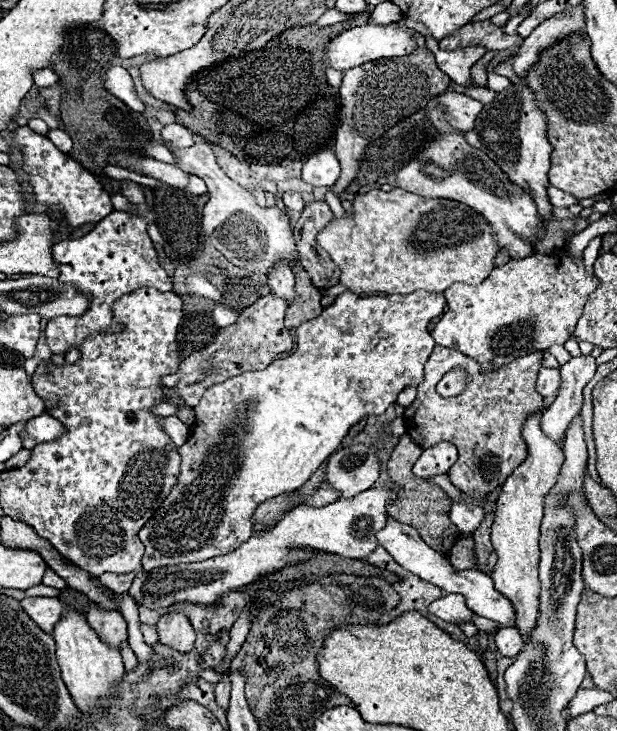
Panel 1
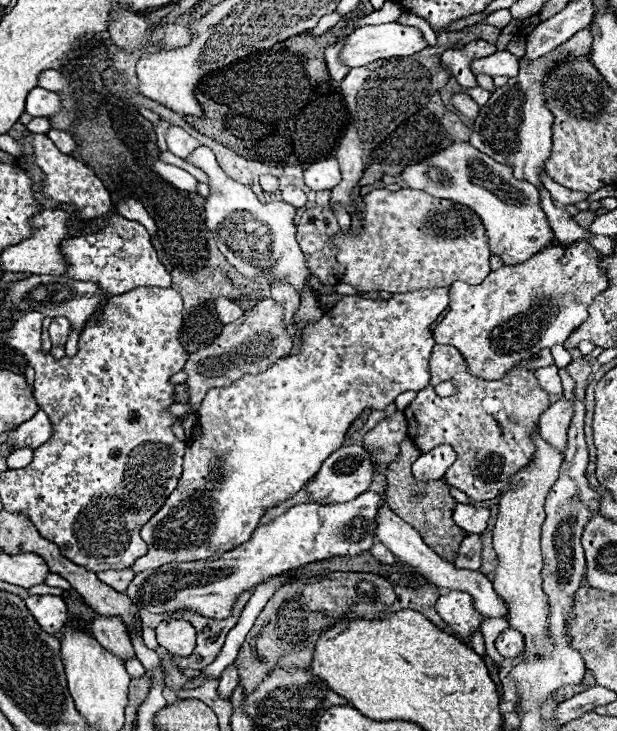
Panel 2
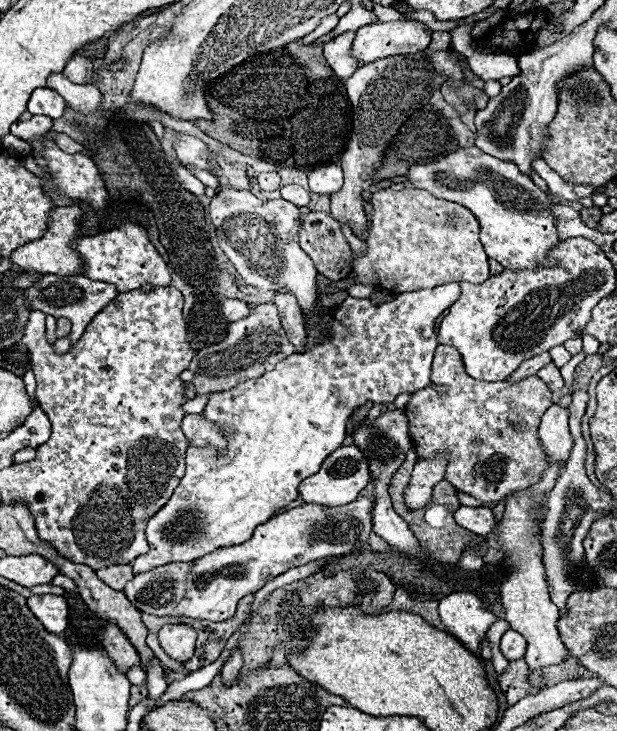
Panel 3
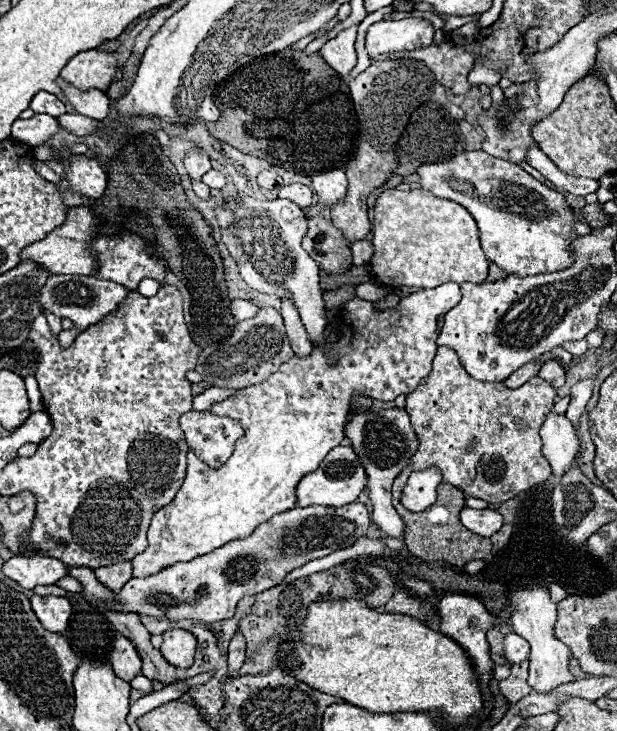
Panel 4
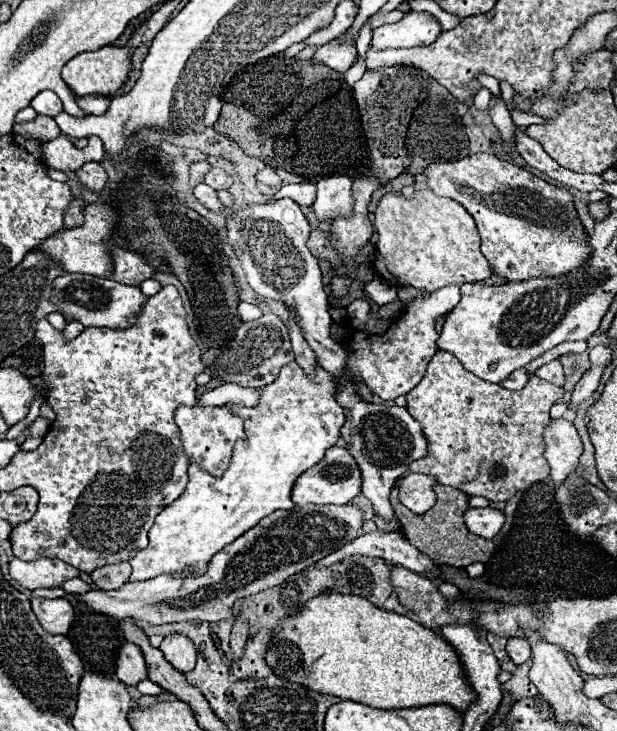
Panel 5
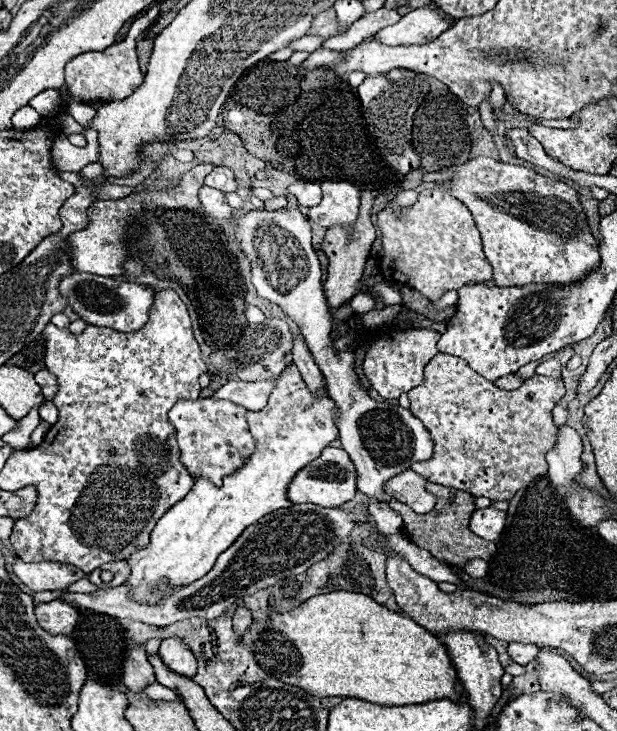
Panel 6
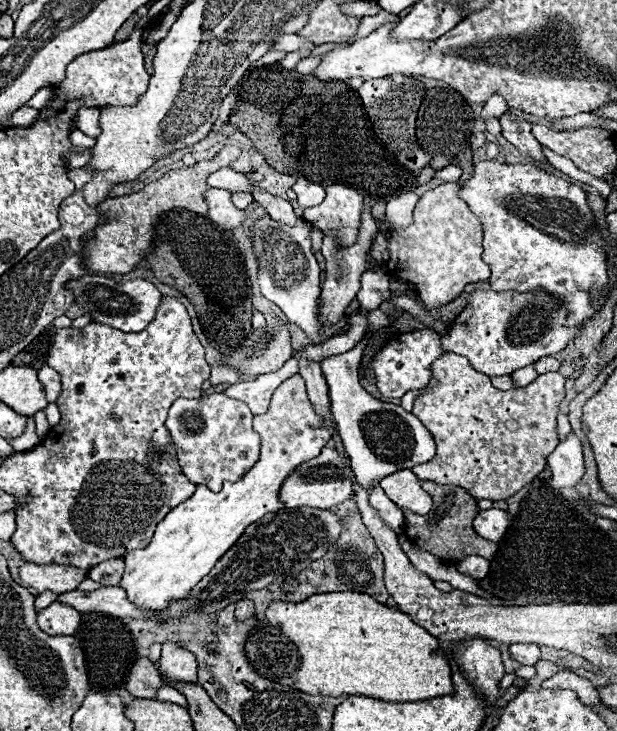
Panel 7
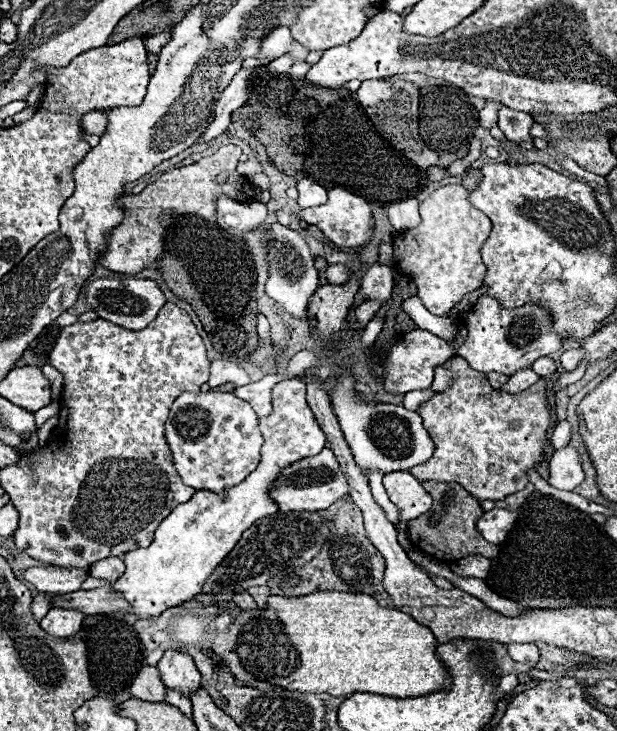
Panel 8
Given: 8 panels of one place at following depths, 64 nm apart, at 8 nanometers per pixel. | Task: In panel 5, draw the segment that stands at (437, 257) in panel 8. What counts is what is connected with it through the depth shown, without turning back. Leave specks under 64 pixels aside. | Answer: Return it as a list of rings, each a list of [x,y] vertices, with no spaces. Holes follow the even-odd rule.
[[[418,190],[412,198],[404,198],[400,192],[384,194],[374,210],[374,228],[378,232],[374,268],[390,286],[414,286],[426,292],[434,292],[446,284],[462,286],[464,282],[482,282],[490,278],[492,270],[484,254],[480,252],[480,236],[474,218],[466,208],[450,198],[440,198],[432,190]]]

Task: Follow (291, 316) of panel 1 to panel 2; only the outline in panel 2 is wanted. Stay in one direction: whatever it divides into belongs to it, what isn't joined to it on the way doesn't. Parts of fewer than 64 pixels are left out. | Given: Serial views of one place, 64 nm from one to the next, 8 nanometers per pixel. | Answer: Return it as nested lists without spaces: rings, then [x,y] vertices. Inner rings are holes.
[[[306,284],[300,290],[300,308],[294,312],[294,320],[296,320],[296,324],[302,324],[302,322],[314,322],[320,316],[322,316],[322,310],[318,306],[318,296]]]

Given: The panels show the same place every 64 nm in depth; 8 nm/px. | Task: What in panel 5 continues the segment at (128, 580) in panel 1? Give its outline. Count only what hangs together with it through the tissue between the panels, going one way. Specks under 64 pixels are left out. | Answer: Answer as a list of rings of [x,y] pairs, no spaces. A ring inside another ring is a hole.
[[[118,562],[118,564],[110,564],[94,570],[92,580],[98,584],[100,590],[112,590],[112,588],[124,586],[130,580],[130,572],[132,568],[128,562]]]

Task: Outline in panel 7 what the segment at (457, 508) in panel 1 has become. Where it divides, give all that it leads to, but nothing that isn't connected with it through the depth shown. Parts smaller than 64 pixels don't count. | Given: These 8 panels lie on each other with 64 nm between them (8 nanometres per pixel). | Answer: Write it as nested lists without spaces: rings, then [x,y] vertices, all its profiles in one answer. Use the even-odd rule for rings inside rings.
[[[490,508],[490,510],[480,510],[478,516],[474,518],[474,530],[490,540],[490,542],[498,542],[506,528],[510,527],[512,516],[507,511],[498,510],[498,508]]]

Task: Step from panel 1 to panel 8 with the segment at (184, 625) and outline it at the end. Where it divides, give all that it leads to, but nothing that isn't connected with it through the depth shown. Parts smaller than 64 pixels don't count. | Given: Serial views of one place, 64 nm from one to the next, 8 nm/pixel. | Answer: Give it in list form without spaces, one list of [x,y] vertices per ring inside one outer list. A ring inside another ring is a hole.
[[[166,650],[156,668],[160,670],[166,688],[178,690],[186,696],[190,696],[200,688],[200,672],[196,670],[192,656],[184,652]]]

